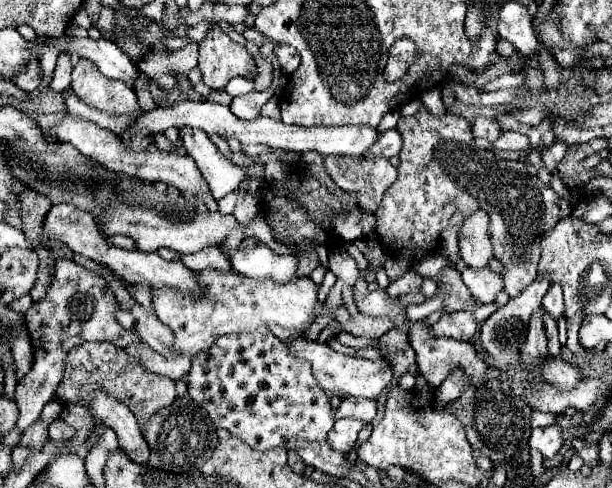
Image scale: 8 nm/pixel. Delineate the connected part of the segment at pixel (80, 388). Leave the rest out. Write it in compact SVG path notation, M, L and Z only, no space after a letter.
M85 341L69 351L63 369L63 381L57 387L55 399L59 403L81 403L89 387L101 389L107 395L115 397L117 401L125 403L131 409L131 413L137 417L139 427L143 427L151 419L151 415L155 415L159 409L171 405L177 399L173 379L147 371L137 357L131 357L125 349L115 347L113 343L107 341L103 343Z

